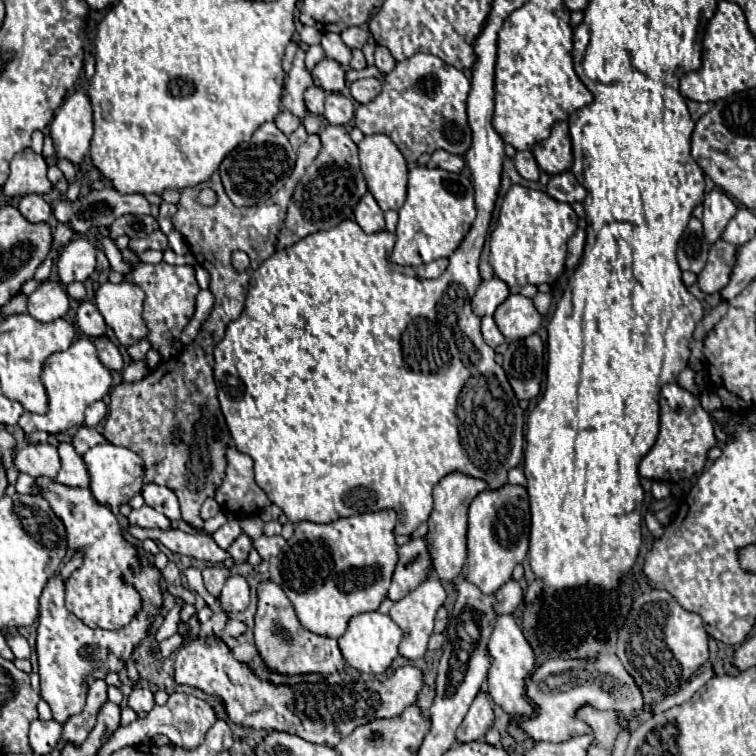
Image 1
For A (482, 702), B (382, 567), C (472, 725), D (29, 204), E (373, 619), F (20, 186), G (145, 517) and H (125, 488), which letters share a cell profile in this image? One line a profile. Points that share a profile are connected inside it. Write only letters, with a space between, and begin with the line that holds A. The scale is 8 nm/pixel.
A C
B
D
E
F
G
H

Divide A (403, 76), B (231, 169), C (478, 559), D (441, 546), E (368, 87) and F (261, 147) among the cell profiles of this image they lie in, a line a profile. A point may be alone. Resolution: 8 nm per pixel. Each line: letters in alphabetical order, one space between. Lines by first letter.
A
B F
C
D
E

